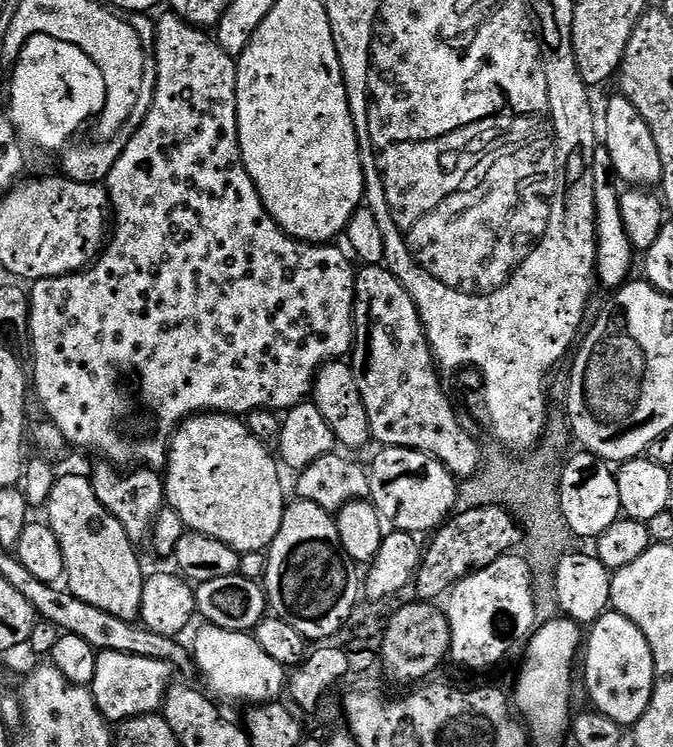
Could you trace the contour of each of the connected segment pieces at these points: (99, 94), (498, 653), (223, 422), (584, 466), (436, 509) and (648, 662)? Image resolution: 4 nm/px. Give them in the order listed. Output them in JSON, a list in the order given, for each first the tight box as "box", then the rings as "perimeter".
[{"box":[8,36,106,148],"perimeter":[[[45,36],[30,38],[11,72],[12,89],[8,96],[12,99],[12,127],[25,141],[28,139],[40,148],[62,147],[88,119],[99,117],[106,106],[102,70],[70,42]]]},{"box":[444,554,536,670],"perimeter":[[[503,554],[453,586],[444,609],[451,626],[451,659],[472,670],[484,670],[498,663],[514,641],[525,641],[536,628],[533,584],[528,564],[520,554]]]},{"box":[162,412,286,554],"perimeter":[[[201,412],[188,417],[188,419],[176,429],[175,437],[168,445],[168,463],[162,472],[164,477],[164,498],[167,507],[177,512],[178,517],[184,523],[185,529],[191,530],[193,533],[209,536],[212,539],[217,539],[218,542],[232,547],[239,554],[246,552],[264,552],[267,550],[274,542],[274,538],[282,526],[282,514],[286,507],[284,484],[280,481],[280,472],[282,473],[281,465],[278,463],[277,457],[273,455],[273,453],[273,457],[268,453],[267,446],[264,445],[244,423],[245,421],[243,419],[222,412]]]},{"box":[560,450,623,539],"perimeter":[[[580,450],[567,459],[562,471],[560,490],[562,512],[577,539],[599,539],[616,520],[621,519],[623,508],[616,475],[607,461],[592,452]]]},{"box":[368,447,458,533],"perimeter":[[[381,447],[368,468],[370,503],[395,531],[431,533],[453,515],[457,507],[458,480],[430,454],[413,448]]]},{"box":[582,610,656,726],"perimeter":[[[608,610],[591,625],[592,633],[586,636],[586,651],[582,656],[584,684],[588,687],[591,707],[615,724],[634,726],[647,710],[656,681],[656,667],[650,650],[650,642],[622,614]]]}]

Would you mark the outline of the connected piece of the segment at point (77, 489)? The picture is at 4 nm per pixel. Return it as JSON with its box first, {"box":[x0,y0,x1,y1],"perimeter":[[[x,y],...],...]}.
{"box":[46,475,146,621],"perimeter":[[[87,475],[84,476],[64,476],[55,481],[53,489],[46,505],[46,523],[61,547],[62,558],[65,560],[64,575],[66,577],[67,591],[72,592],[82,602],[90,602],[90,606],[98,606],[98,610],[106,610],[106,614],[114,614],[114,618],[135,621],[140,615],[142,606],[142,590],[146,579],[146,571],[140,565],[140,560],[136,557],[137,545],[122,530],[122,522],[110,514],[98,502],[98,494],[94,494],[94,486]]]}

